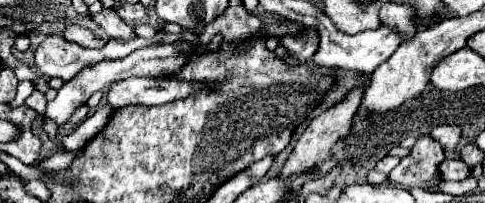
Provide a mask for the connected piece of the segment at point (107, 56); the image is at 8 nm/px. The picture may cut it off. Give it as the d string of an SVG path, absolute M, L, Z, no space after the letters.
M158 31L152 39L142 39L142 37L134 37L130 41L114 41L110 39L102 49L82 49L76 43L66 43L60 35L46 35L44 43L36 49L36 69L40 73L44 73L46 77L58 77L62 79L62 83L68 83L70 79L74 79L84 67L88 65L96 65L100 61L114 61L114 59L124 59L130 53L134 53L136 49L142 47L150 47L150 45L160 45L162 41L162 33Z

